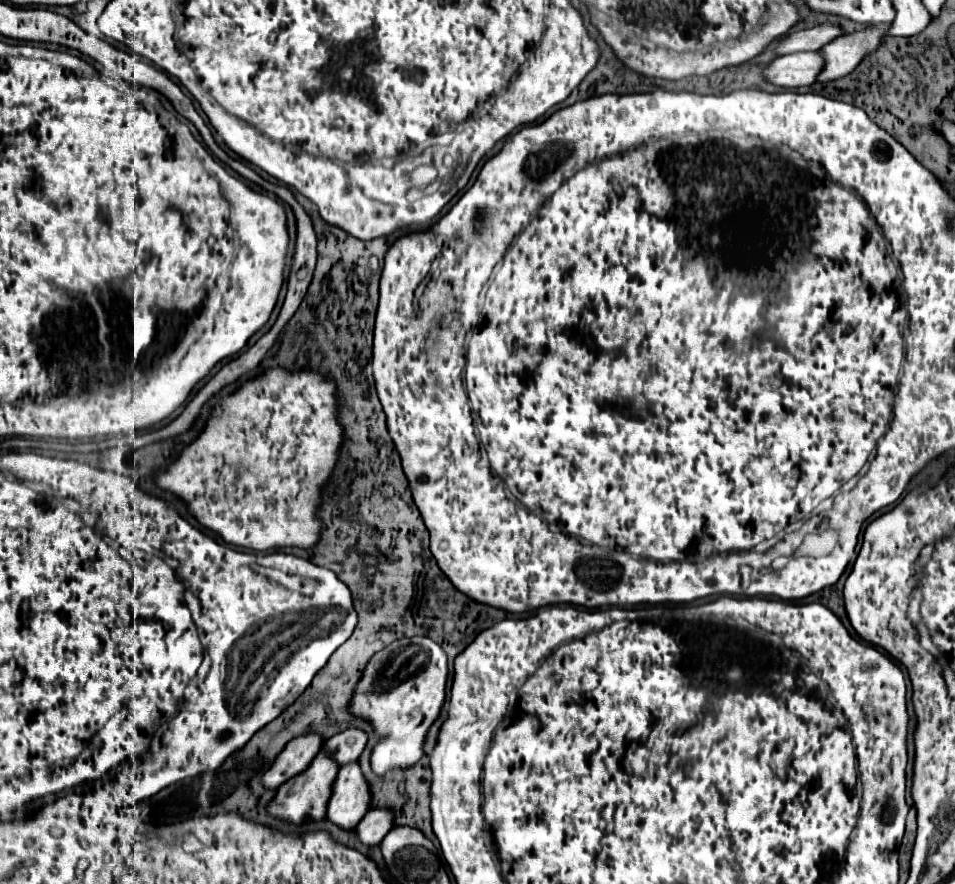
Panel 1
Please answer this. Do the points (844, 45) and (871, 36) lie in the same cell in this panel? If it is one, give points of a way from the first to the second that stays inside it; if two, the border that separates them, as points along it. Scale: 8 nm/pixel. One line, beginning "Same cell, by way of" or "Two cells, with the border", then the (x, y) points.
Same cell, by way of (858, 40)

